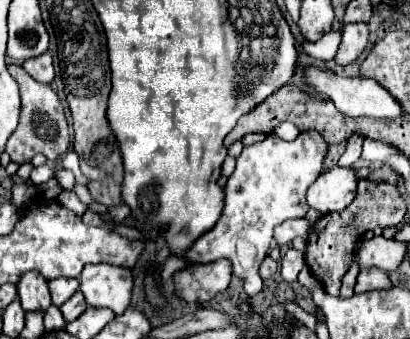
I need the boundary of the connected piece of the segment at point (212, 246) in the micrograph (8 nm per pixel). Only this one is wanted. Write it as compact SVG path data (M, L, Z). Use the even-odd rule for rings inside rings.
M305 130L293 142L285 142L281 138L267 136L259 144L245 146L241 156L237 158L235 172L231 174L231 178L225 184L225 208L223 208L219 222L215 224L213 230L203 234L191 246L191 250L187 252L187 258L193 264L215 262L219 258L227 258L233 264L233 274L243 282L245 292L249 296L259 294L261 286L263 286L263 280L259 276L259 266L269 252L269 246L271 246L271 240L273 240L273 230L275 230L275 226L279 226L281 222L285 222L289 218L303 218L307 214L309 204L307 204L305 194L307 194L307 188L323 172L325 158L327 158L327 142L323 140L323 136L317 130Z

